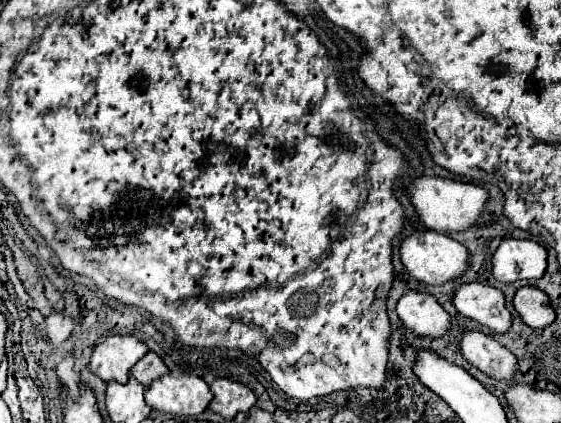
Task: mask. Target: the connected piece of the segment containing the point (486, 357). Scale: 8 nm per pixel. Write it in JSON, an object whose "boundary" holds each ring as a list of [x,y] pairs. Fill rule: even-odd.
{"boundary":[[[465,332],[461,338],[461,352],[475,368],[495,380],[513,380],[517,374],[517,356],[489,334]]]}

